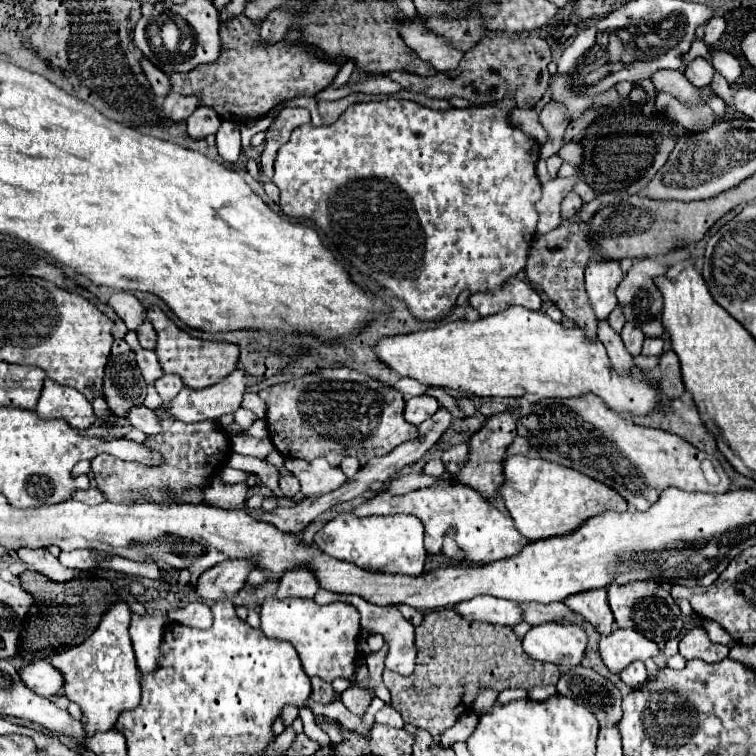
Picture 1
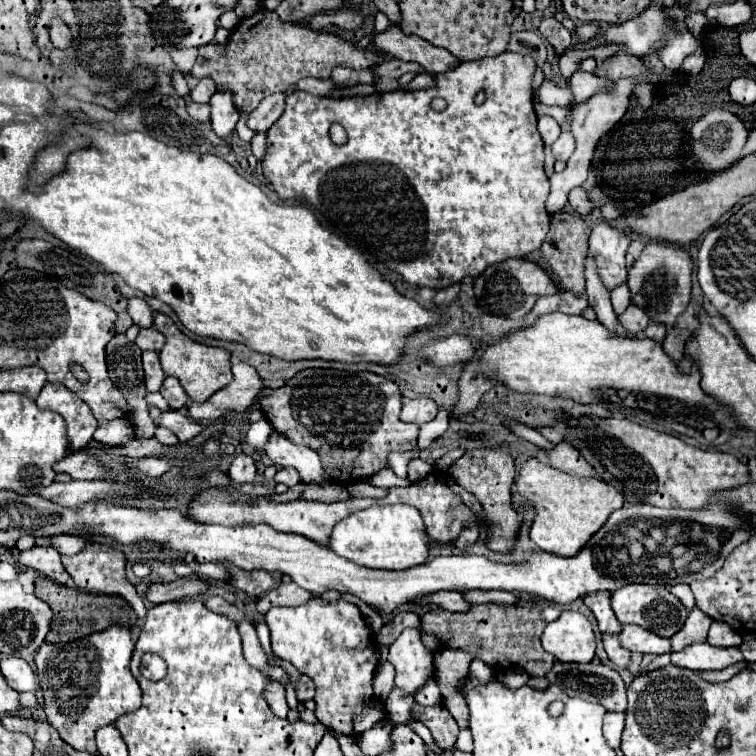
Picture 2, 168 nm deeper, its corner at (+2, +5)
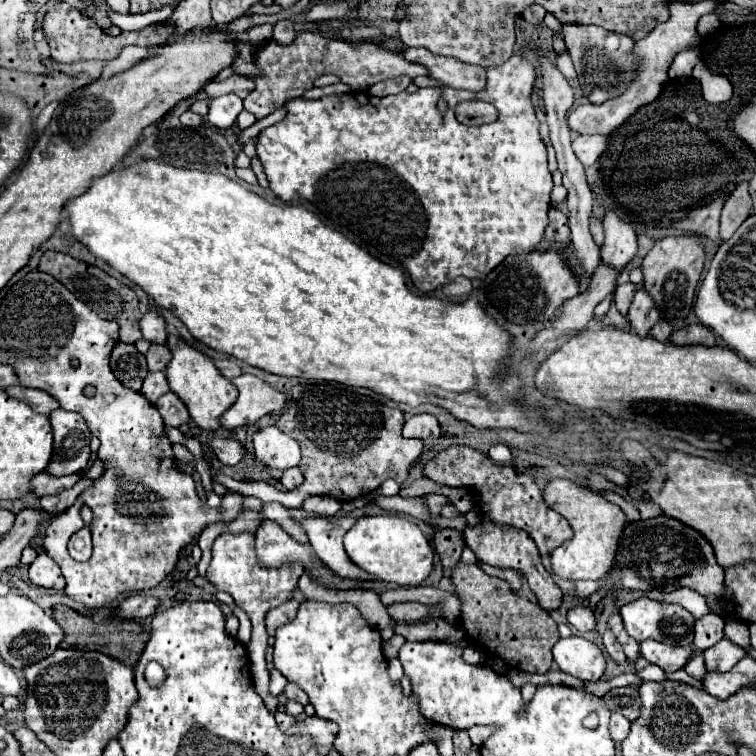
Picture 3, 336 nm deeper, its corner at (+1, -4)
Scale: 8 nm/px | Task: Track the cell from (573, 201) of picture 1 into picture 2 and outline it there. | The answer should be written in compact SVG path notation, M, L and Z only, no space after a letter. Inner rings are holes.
M579 186L579 188L573 188L571 192L569 192L569 204L571 204L571 208L577 212L577 214L581 214L581 216L587 216L587 214L591 214L593 212L593 202L589 200L589 196L587 196L587 192Z

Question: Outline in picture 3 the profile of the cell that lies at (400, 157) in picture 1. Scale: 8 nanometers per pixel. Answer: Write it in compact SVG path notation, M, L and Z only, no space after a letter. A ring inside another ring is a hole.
M512 55L504 65L488 67L486 69L486 87L482 91L464 91L464 89L452 89L452 87L428 87L418 89L416 93L398 93L388 97L372 97L368 93L346 93L346 95L332 95L332 97L320 97L320 99L292 99L286 103L288 115L264 129L258 139L258 157L262 161L264 173L270 181L270 189L282 199L282 201L306 201L314 207L316 215L320 215L320 221L330 225L332 229L338 229L344 237L352 239L358 247L364 247L370 255L380 259L382 263L388 263L392 267L400 267L406 273L410 273L410 279L414 287L422 293L434 291L436 287L452 283L456 277L464 275L468 279L482 279L486 277L498 263L502 263L508 255L520 255L530 253L536 249L536 245L544 239L544 231L548 227L548 209L550 209L550 191L552 191L552 175L548 171L548 159L546 159L546 145L542 143L542 137L538 133L538 119L534 113L534 107L530 103L532 85L536 81L536 67L522 55ZM440 99L446 99L448 111L442 115L436 109L436 103ZM478 99L478 101L490 101L498 109L498 119L488 125L480 127L468 127L462 125L454 117L454 109L460 101Z

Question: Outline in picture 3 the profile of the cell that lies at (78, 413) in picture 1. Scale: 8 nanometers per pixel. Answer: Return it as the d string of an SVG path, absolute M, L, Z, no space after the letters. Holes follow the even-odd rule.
M52 411L50 415L54 431L54 453L52 463L46 467L52 475L80 473L90 461L90 439L92 433L78 413L72 411Z

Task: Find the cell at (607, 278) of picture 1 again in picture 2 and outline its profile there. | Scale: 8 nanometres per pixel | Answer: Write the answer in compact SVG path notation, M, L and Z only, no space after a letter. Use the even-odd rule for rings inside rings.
M605 222L597 224L591 230L589 236L589 250L595 256L599 276L603 284L613 290L615 286L623 284L627 280L627 268L625 268L625 254L631 238L625 234L625 230L613 228Z

